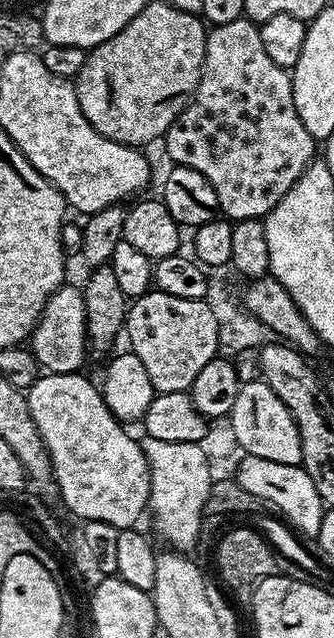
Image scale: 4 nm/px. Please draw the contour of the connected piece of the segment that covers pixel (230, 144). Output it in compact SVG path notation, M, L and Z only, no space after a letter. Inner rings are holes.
M241 16L236 20L232 20L231 23L214 26L207 33L206 55L204 56L204 64L202 65L202 74L198 77L198 88L194 91L194 96L190 99L186 109L166 129L164 135L166 154L171 158L171 163L174 166L187 166L196 172L200 172L200 176L204 176L208 180L208 184L212 184L212 188L216 188L216 200L218 201L219 211L227 219L234 222L239 222L245 218L265 219L270 210L276 208L276 204L280 204L280 200L288 192L288 188L292 188L292 184L296 184L296 180L300 180L300 176L316 158L316 154L314 154L316 139L312 136L312 132L308 132L308 128L304 128L304 120L300 120L300 116L296 112L296 100L292 96L292 84L290 83L292 77L291 71L280 68L280 64L275 64L271 60L268 56L268 51L264 49L263 42L260 41L258 28L259 23L252 22L249 18Z

